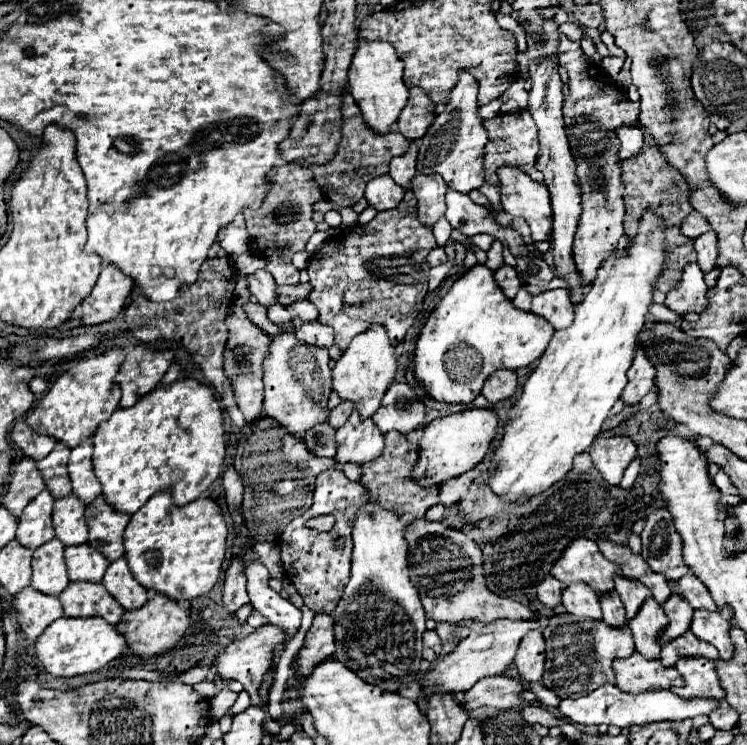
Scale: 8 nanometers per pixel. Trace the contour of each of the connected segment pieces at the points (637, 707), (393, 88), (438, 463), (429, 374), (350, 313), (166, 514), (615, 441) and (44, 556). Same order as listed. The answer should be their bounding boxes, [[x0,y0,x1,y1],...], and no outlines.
[[557,684,719,726],[349,42,409,134],[411,408,497,486],[413,264,555,404],[307,190,435,352],[125,492,227,600],[589,436,637,486],[31,540,67,596]]

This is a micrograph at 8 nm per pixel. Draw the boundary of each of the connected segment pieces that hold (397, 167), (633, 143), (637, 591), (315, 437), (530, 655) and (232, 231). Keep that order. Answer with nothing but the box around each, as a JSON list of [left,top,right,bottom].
[[389,142,417,190],[617,126,643,160],[615,588,651,620],[305,422,335,458],[515,630,545,682],[217,214,251,256]]

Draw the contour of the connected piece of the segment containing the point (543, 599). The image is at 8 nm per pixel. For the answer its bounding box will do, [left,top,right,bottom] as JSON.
[537,576,561,610]

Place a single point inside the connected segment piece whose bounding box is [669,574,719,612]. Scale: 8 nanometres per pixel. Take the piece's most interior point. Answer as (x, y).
(690, 587)

